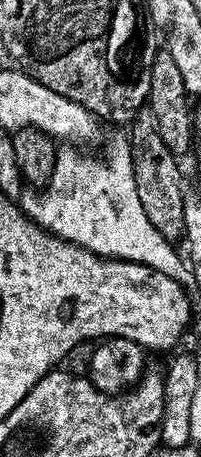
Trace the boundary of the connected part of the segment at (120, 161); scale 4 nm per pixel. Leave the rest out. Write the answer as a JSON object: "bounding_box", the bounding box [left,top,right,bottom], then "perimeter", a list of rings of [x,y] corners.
{"bounding_box":[25,146,185,275],"perimeter":[[[126,146],[117,148],[108,157],[107,167],[75,151],[60,150],[55,156],[53,177],[45,190],[42,194],[29,195],[26,199],[31,208],[26,208],[25,214],[43,230],[66,239],[68,243],[76,243],[104,259],[133,261],[166,275],[179,273],[183,263],[185,267],[184,256],[179,256],[171,248],[174,246],[149,225],[149,217],[145,217],[141,197],[137,197],[131,153]]]}

